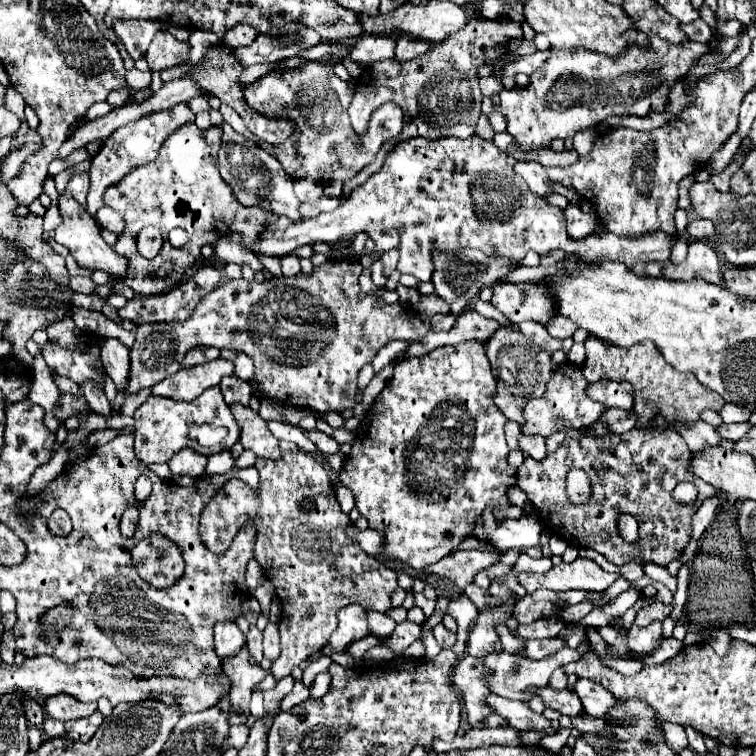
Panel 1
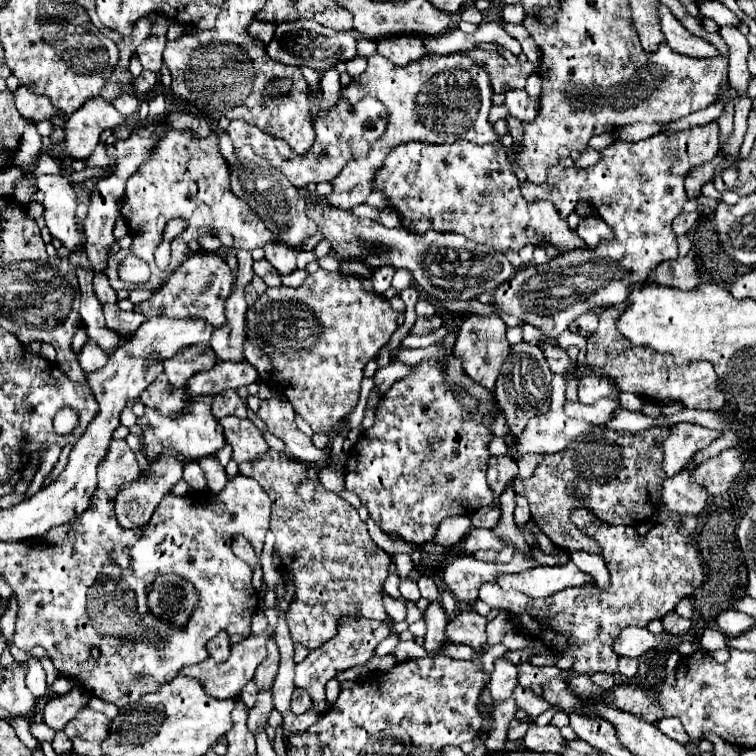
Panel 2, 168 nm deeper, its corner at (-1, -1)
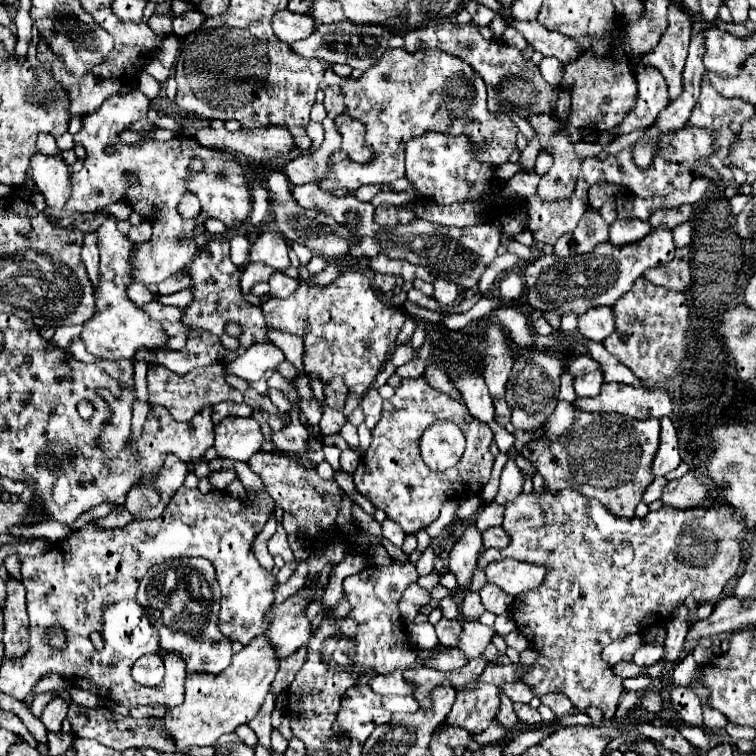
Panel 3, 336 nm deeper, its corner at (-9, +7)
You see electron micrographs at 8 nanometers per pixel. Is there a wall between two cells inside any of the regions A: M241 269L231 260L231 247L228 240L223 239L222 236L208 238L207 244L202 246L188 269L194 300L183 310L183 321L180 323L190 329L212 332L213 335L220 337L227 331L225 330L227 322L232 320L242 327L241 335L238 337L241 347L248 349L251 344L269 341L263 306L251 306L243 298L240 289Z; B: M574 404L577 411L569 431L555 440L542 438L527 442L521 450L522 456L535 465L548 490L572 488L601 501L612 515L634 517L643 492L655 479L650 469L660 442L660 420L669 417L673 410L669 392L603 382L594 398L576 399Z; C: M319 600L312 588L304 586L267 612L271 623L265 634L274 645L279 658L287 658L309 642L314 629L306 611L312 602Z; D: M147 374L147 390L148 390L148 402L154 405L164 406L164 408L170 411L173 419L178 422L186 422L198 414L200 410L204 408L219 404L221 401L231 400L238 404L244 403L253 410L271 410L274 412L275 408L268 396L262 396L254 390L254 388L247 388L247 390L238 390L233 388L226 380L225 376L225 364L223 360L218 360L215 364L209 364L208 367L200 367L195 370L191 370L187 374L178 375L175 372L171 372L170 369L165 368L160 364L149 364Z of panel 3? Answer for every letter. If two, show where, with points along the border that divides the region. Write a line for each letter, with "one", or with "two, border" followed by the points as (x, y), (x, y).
A: one
B: two, border (577, 410), (582, 409), (589, 412), (612, 411), (635, 419), (657, 418), (659, 420)
C: one
D: one

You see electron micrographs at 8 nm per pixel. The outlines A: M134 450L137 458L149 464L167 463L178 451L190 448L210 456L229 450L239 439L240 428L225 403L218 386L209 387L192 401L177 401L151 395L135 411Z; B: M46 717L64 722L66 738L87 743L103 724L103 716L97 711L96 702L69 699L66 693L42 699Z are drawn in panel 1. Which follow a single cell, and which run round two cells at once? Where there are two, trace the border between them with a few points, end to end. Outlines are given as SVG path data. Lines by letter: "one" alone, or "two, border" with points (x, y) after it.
A: one
B: two, border (96, 710), (88, 716), (64, 722)

